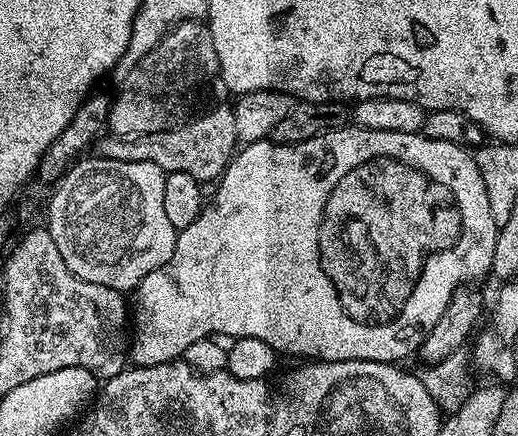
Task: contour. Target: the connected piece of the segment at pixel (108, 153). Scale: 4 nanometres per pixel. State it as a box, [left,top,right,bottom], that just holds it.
[95,104,239,183]

